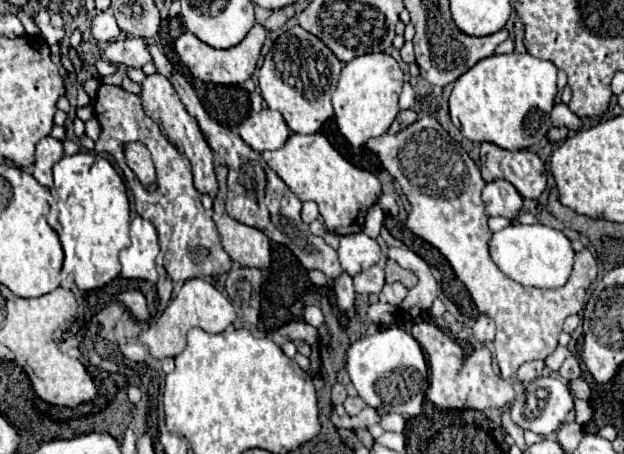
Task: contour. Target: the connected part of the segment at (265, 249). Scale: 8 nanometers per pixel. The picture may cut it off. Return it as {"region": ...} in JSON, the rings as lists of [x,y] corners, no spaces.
{"region":[[[219,165],[217,169],[219,193],[213,201],[213,221],[219,229],[221,243],[225,253],[243,267],[267,269],[271,263],[271,243],[267,235],[255,227],[243,225],[231,219],[225,211],[225,195],[227,195],[227,167]]]}

